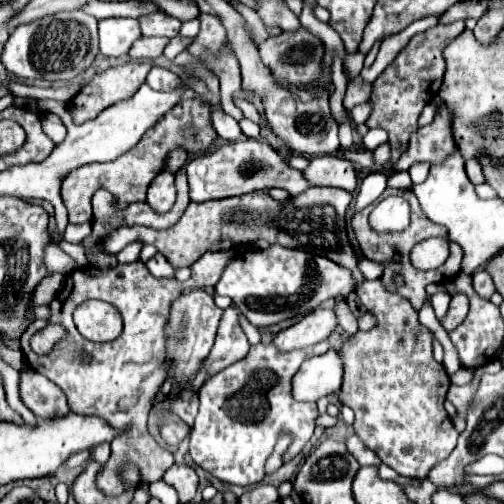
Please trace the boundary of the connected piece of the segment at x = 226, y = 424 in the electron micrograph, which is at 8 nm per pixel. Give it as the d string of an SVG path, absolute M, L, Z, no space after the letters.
M256 344L248 356L208 378L198 392L200 412L190 432L192 460L228 484L250 486L264 480L266 460L280 436L292 436L284 462L294 458L310 440L318 418L314 402L298 402L292 396L292 378L306 356L304 348L280 352L274 344Z

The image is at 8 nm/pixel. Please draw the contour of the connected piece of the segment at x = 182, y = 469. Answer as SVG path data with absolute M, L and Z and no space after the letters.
M174 464L164 474L164 480L178 490L180 502L190 502L194 498L198 488L198 475L192 467Z

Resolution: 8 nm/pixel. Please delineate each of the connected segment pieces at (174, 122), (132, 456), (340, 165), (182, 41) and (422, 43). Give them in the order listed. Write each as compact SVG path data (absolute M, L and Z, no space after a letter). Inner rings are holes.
M200 98L182 100L172 108L166 116L162 116L142 138L140 142L130 148L126 154L118 156L112 162L106 164L90 164L88 168L78 168L62 182L62 200L68 208L68 220L72 224L84 224L92 220L92 206L90 198L92 194L104 186L116 198L116 207L125 208L132 202L146 202L146 190L152 178L162 172L162 162L168 154L168 150L176 148L176 144L182 144L188 152L202 152L208 146L212 146L216 140L216 132L210 124L210 108L202 104Z
M236 250L208 251L200 256L192 264L192 276L188 282L178 280L166 280L166 278L154 278L148 268L142 262L122 264L100 272L72 272L66 276L64 290L58 296L58 306L52 310L50 322L60 322L68 330L68 338L60 342L48 356L38 356L30 348L30 336L46 326L46 320L34 320L28 330L20 338L20 348L28 360L28 364L44 374L48 380L52 380L60 390L68 396L68 406L76 414L84 416L102 416L106 418L114 428L128 428L124 434L112 440L112 456L106 462L104 470L98 476L98 488L104 494L120 496L124 486L120 482L120 466L126 460L132 460L138 464L142 482L152 482L152 436L146 430L146 420L152 410L152 398L160 390L160 384L168 376L170 358L166 354L166 340L168 334L164 330L168 322L168 312L172 308L172 302L184 292L192 288L212 288L218 278L224 264L237 254ZM84 300L106 300L114 304L122 318L124 318L124 332L116 342L108 344L94 344L84 340L80 332L76 332L76 326L72 322L72 312L76 306L80 306ZM90 352L92 362L80 364L78 354Z
M316 156L310 160L304 176L316 186L332 186L352 192L356 188L356 171L350 161L341 156Z
M172 38L170 42L168 42L168 46L166 46L166 50L164 50L164 56L166 58L176 58L182 50L186 50L186 46L190 44L192 40L190 38Z
M456 21L446 26L434 26L434 28L428 28L426 32L416 34L408 42L408 46L396 56L396 60L376 78L374 92L372 92L374 110L366 120L366 126L388 130L390 134L388 142L392 146L390 164L396 164L396 160L404 154L404 148L408 148L408 140L412 132L416 132L418 128L418 116L422 108L430 102L430 98L436 98L440 90L446 72L442 50L465 29L464 21Z

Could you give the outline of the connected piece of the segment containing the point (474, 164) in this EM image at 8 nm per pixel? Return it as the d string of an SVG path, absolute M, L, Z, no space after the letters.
M476 158L466 160L466 174L468 174L468 178L470 178L470 182L472 182L472 184L482 184L482 182L484 182L482 168L480 168L480 164L478 164L478 160L476 160Z

